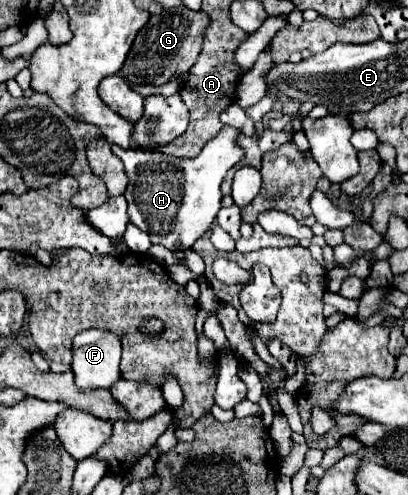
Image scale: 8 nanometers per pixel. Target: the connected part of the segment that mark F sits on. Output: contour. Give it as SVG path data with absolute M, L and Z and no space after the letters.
M87 329L73 339L73 373L81 389L109 389L121 379L121 341L105 329Z

